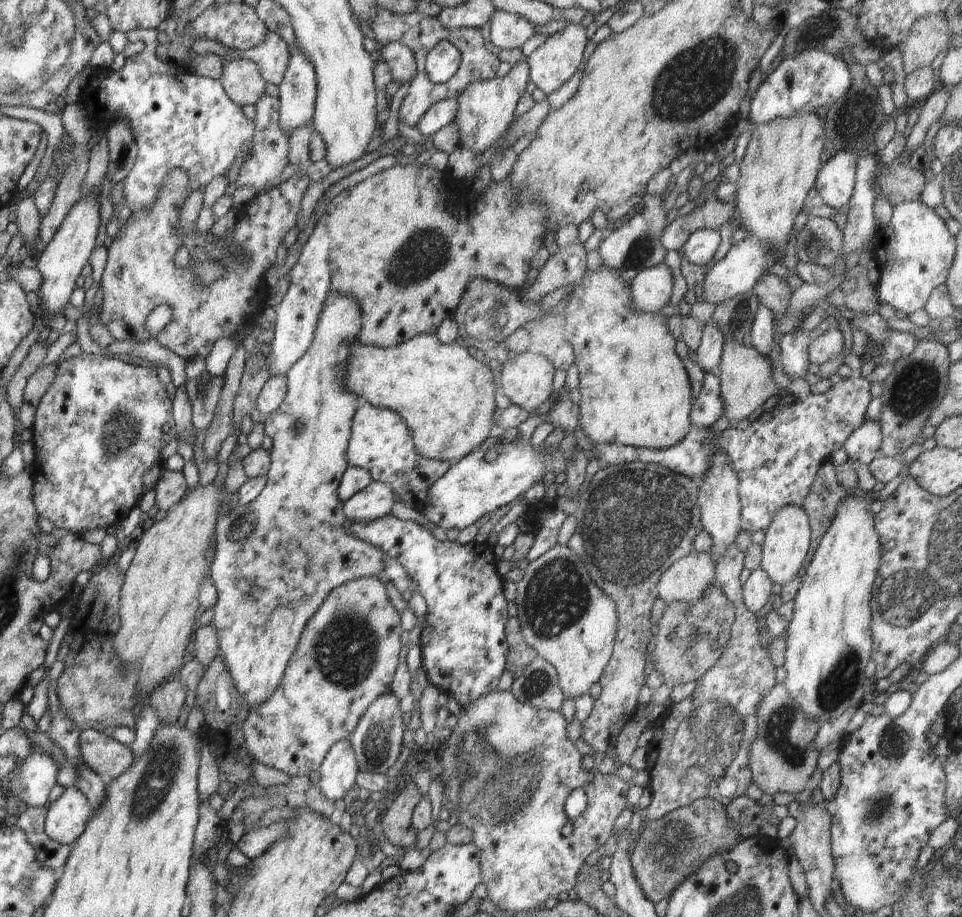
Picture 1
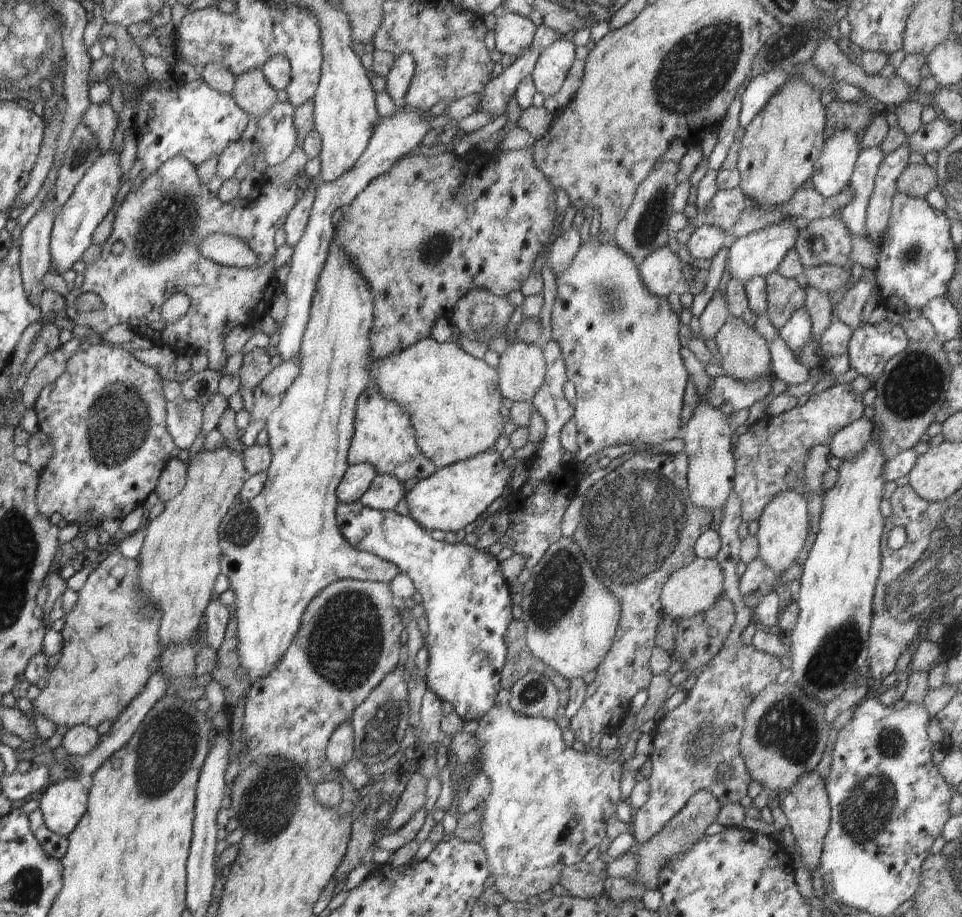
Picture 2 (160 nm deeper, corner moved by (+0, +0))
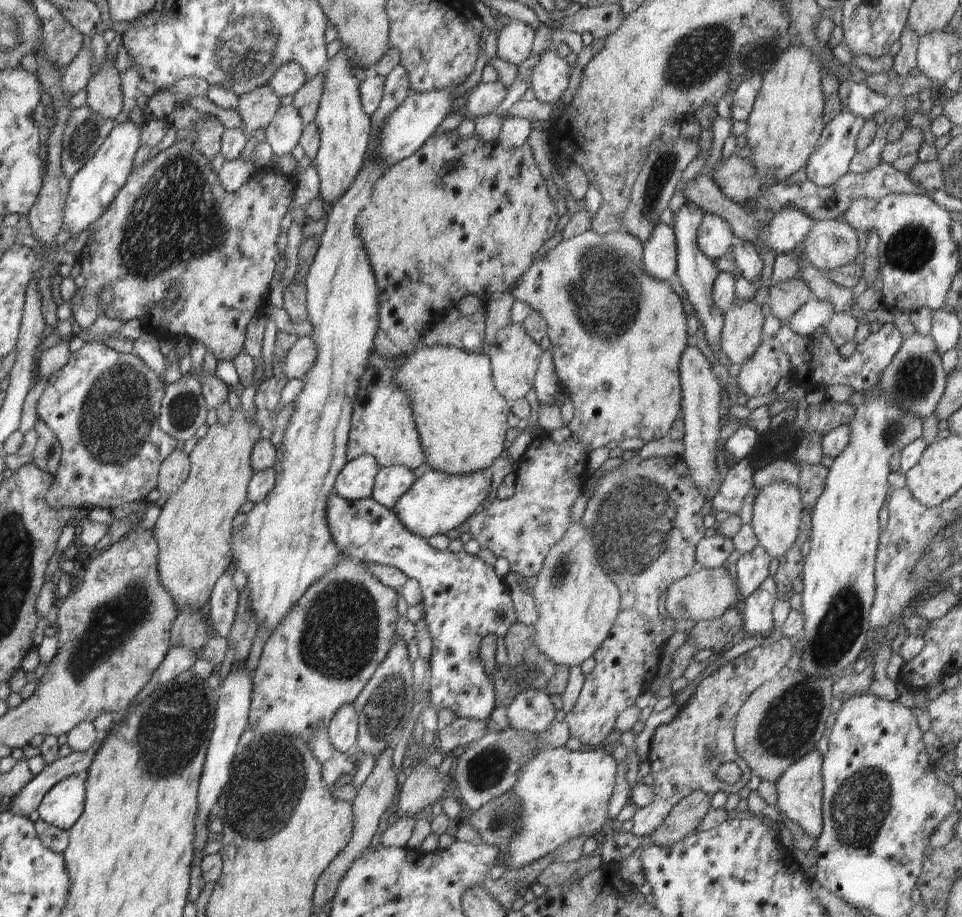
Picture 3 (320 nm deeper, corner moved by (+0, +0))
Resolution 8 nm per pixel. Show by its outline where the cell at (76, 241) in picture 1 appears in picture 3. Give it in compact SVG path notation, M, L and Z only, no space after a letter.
M131 120L116 122L90 160L86 161L69 180L70 188L65 200L63 228L70 228L71 237L87 230L87 226L98 220L98 217L106 212L106 209L113 203L114 197L120 192L133 170L132 162L140 144L140 127L138 123Z

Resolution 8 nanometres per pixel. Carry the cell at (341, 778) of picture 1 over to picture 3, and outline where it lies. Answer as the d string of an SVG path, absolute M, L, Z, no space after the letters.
M346 703L334 713L326 731L335 749L348 752L352 750L357 740L358 729L358 713L355 706L353 703Z

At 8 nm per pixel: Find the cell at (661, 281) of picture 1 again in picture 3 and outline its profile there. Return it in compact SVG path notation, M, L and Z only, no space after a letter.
M660 222L654 226L648 240L643 242L643 263L650 276L656 277L661 281L668 281L671 285L678 284L677 277L677 248L675 245L675 234L672 226Z

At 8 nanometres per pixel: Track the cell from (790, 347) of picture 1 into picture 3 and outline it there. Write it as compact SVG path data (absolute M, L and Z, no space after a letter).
M814 296L792 316L788 325L802 336L810 336L820 327L825 326L834 312L834 307L829 302Z

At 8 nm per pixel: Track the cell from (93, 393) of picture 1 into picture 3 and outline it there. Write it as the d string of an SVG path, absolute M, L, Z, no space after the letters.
M100 339L92 342L85 342L80 350L72 351L68 362L57 370L48 379L47 385L44 387L43 393L39 396L36 412L38 418L42 419L48 428L56 435L61 444L61 459L54 474L54 482L51 484L50 490L46 493L46 500L49 507L53 509L68 509L71 507L94 509L108 508L112 511L117 506L122 504L130 504L130 502L138 502L145 500L146 496L157 488L159 483L159 468L162 461L176 449L178 441L164 432L158 424L158 417L161 411L161 400L165 393L165 382L153 370L150 370L143 360L132 353L119 353L114 349L108 348Z

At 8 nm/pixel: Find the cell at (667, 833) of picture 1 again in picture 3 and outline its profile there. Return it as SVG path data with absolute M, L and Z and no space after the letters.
M694 791L679 800L662 821L648 836L658 846L677 843L696 832L700 821L711 809L712 796L704 791Z

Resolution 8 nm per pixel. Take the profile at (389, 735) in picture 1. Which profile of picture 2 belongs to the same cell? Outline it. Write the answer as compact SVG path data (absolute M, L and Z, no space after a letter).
M398 665L392 672L386 673L385 678L372 690L366 700L354 709L351 716L354 757L366 768L390 760L398 752L402 738L410 729L408 684L404 680L404 666Z

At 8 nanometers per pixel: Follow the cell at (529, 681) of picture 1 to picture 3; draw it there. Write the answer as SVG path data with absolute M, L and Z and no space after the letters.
M546 690L522 691L507 708L510 728L531 733L544 732L555 719L554 705Z

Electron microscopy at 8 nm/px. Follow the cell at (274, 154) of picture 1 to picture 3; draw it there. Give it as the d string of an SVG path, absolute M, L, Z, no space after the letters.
M280 105L274 115L274 120L265 128L268 144L273 154L282 156L288 154L299 144L303 131L303 120L294 105Z

